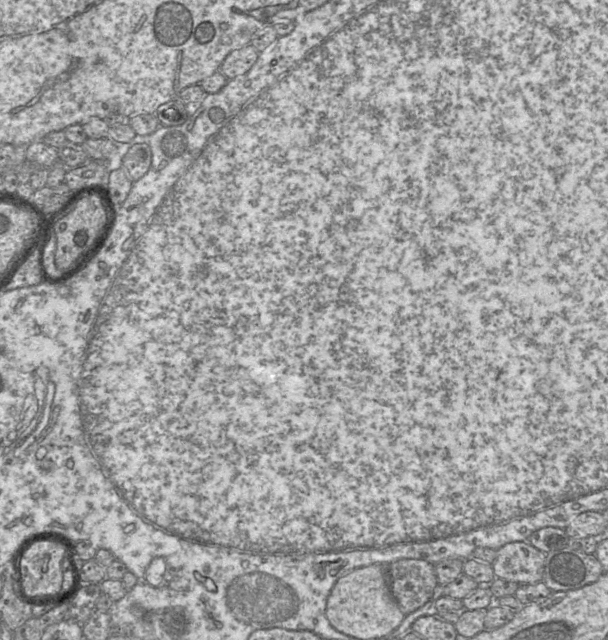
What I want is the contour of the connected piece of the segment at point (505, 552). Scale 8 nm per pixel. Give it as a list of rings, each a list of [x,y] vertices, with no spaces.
[[[527,542],[507,543],[497,550],[491,564],[496,578],[522,584],[543,581],[546,553]]]

